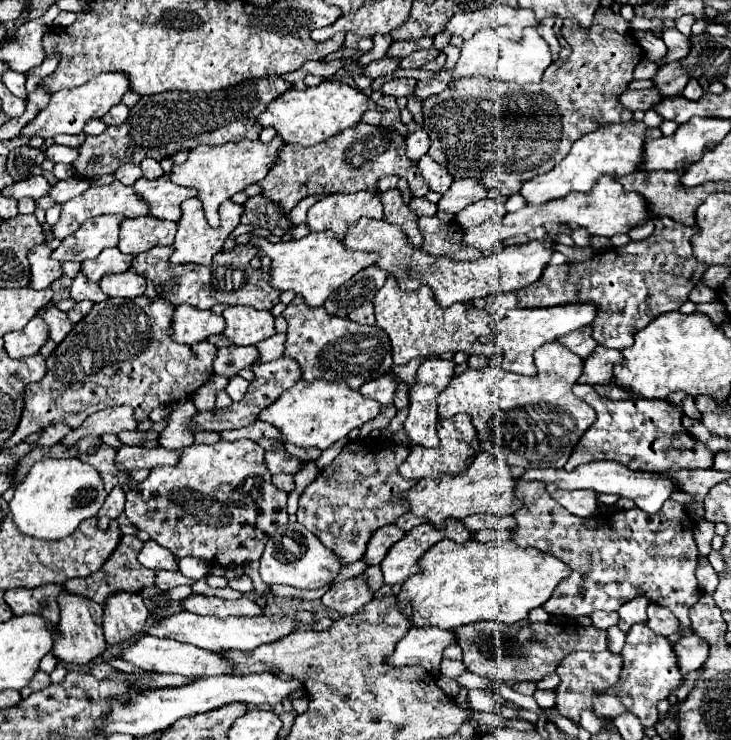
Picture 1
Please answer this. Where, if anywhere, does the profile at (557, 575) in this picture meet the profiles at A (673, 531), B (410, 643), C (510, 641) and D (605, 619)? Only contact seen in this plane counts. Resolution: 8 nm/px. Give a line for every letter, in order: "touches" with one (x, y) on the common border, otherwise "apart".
A: touches (555, 557)
B: touches (433, 626)
C: touches (491, 620)
D: apart

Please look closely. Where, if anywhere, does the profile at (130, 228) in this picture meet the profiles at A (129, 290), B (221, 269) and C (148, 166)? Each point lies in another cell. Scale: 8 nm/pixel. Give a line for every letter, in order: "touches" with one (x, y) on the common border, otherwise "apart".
A: apart
B: touches (154, 247)
C: apart

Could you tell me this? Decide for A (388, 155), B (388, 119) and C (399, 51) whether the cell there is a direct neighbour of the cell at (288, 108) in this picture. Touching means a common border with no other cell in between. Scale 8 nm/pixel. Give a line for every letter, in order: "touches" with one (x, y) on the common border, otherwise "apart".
A: touches (324, 139)
B: touches (370, 109)
C: apart

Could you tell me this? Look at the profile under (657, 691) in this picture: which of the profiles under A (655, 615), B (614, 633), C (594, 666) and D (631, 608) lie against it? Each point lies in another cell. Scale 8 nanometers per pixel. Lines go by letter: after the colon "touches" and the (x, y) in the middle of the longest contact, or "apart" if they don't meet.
A: touches (656, 631)
B: touches (623, 642)
C: touches (610, 685)
D: touches (635, 623)

